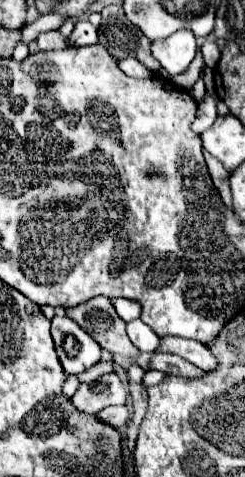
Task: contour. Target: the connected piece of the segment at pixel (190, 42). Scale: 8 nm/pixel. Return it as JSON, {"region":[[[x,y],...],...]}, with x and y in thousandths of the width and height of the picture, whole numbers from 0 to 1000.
{"region":[[[714,65],[714,73],[616,90],[616,115],[690,149],[690,157],[747,153],[788,128],[796,107],[804,94],[780,65]]]}

